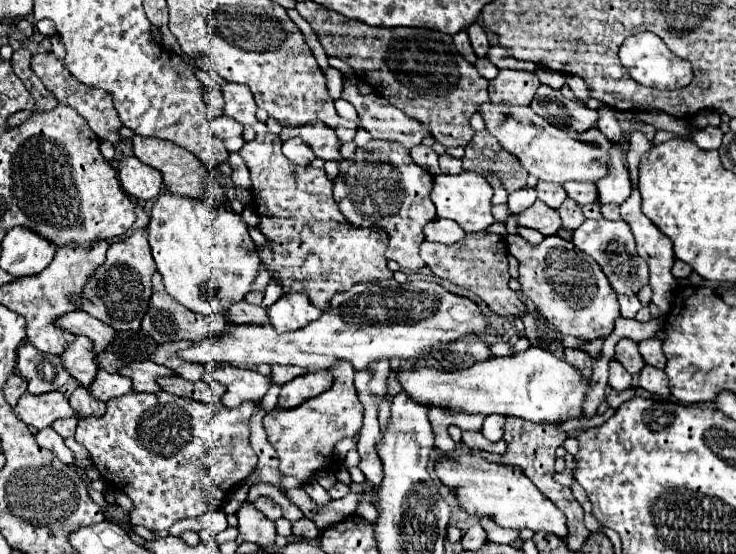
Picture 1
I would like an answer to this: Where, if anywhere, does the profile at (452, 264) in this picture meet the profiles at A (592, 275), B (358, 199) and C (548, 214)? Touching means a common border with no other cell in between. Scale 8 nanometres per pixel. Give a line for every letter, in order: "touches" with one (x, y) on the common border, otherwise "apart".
A: touches (507, 245)
B: touches (420, 254)
C: apart

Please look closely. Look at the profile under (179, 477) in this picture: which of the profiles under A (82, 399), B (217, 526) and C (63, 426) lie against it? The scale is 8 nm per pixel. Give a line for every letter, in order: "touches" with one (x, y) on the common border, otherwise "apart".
A: touches (94, 415)
B: touches (193, 517)
C: touches (76, 427)

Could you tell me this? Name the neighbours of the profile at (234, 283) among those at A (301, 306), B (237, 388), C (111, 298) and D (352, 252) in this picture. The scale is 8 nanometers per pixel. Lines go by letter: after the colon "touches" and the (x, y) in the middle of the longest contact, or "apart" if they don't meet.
A: apart
B: apart
C: touches (150, 249)
D: touches (258, 254)

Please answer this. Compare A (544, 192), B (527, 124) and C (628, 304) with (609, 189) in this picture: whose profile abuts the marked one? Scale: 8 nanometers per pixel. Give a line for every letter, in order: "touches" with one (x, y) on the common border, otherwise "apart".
A: apart
B: touches (607, 164)
C: apart

